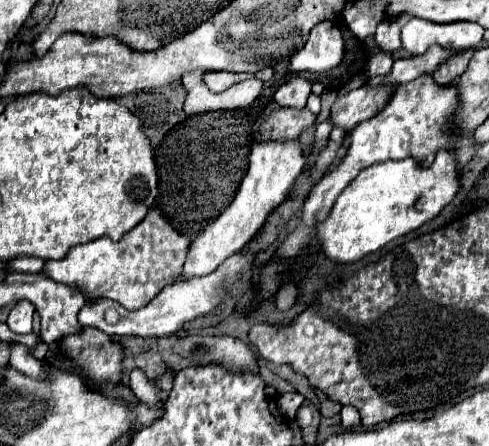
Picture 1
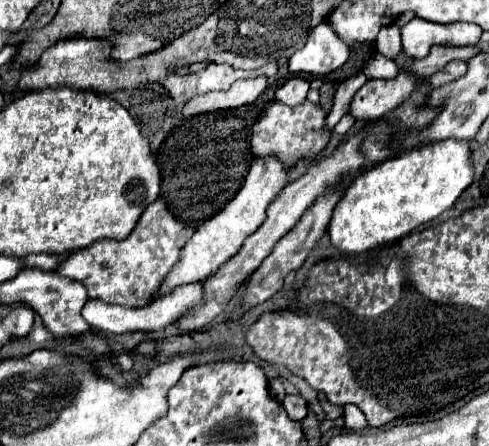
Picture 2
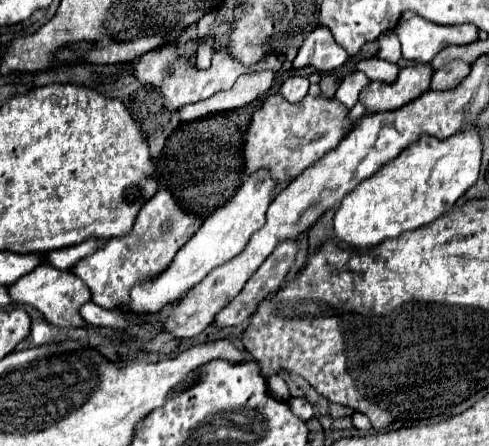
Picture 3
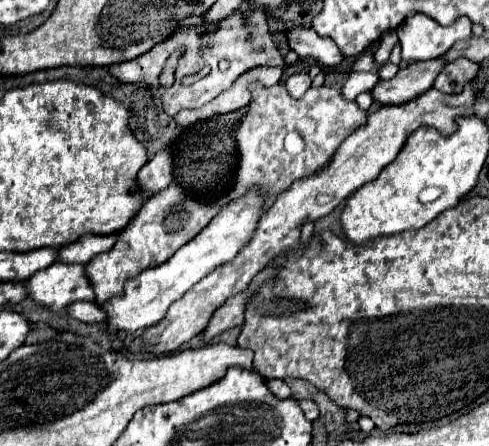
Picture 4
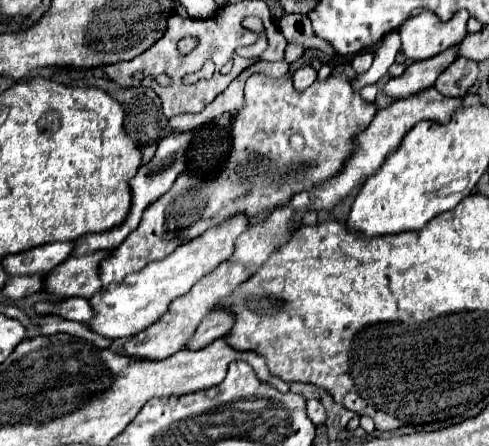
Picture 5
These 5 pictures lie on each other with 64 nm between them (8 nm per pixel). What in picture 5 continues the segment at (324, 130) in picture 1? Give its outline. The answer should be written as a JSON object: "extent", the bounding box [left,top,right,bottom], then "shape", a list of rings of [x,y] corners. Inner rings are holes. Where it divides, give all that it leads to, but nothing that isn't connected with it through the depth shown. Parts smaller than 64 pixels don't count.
{"extent":[354,32,400,90],"shape":[[[392,32],[382,40],[380,48],[376,50],[372,68],[366,74],[360,74],[354,78],[354,86],[360,90],[362,86],[366,86],[370,82],[378,82],[388,72],[388,68],[394,64],[398,50],[400,50],[400,36],[398,36],[398,32]]]}

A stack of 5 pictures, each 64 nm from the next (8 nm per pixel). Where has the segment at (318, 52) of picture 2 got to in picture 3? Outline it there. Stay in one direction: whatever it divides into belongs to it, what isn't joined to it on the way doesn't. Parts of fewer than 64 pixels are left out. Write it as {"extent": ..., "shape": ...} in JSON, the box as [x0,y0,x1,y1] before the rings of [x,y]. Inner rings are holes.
{"extent":[292,28,348,72],"shape":[[[316,28],[304,38],[292,66],[294,68],[312,66],[318,72],[330,72],[342,66],[346,60],[348,54],[344,48],[336,44],[332,32],[328,28]]]}

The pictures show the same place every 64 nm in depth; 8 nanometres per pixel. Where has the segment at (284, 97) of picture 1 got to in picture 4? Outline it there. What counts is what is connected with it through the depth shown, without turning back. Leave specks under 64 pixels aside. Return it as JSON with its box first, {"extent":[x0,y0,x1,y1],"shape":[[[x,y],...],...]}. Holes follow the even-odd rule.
{"extent":[286,72,312,98],"shape":[[[298,72],[298,74],[292,74],[288,80],[286,80],[286,88],[288,92],[294,96],[294,98],[300,98],[312,84],[312,78],[308,72]]]}

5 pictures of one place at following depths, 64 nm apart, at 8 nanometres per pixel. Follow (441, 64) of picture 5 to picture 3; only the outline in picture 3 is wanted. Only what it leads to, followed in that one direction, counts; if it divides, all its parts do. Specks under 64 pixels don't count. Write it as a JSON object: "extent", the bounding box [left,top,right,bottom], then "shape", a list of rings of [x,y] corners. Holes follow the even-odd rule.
{"extent":[360,64,434,112],"shape":[[[414,64],[400,70],[398,78],[390,84],[372,82],[362,94],[360,102],[366,104],[366,112],[388,112],[394,108],[402,108],[404,104],[416,100],[426,90],[430,90],[434,68],[430,64]]]}

